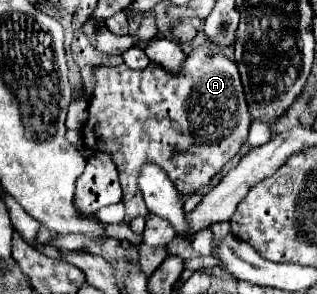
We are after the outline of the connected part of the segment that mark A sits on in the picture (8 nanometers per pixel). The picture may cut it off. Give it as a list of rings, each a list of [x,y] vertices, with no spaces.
[[[205,44],[193,48],[175,74],[161,64],[149,62],[145,70],[131,70],[127,64],[115,68],[99,66],[95,70],[95,78],[97,86],[93,98],[89,100],[89,120],[83,128],[83,142],[89,146],[89,150],[105,150],[113,156],[123,188],[127,224],[133,216],[147,214],[147,206],[135,182],[143,160],[153,160],[159,164],[181,194],[191,194],[207,186],[209,180],[239,152],[247,140],[251,116],[247,110],[237,64],[223,52],[215,52]]]

